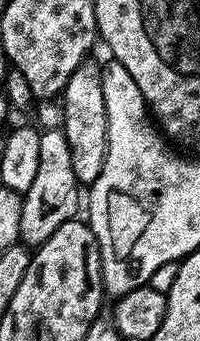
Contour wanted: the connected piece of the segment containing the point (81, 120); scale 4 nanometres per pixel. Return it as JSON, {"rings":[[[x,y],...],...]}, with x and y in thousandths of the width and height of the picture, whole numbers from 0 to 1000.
{"rings":[[[420,179],[345,226],[315,264],[315,361],[305,381],[345,413],[345,449],[365,460],[365,507],[405,543],[450,543],[505,519],[515,475],[535,457],[535,346],[525,343],[525,273],[500,188]]]}

